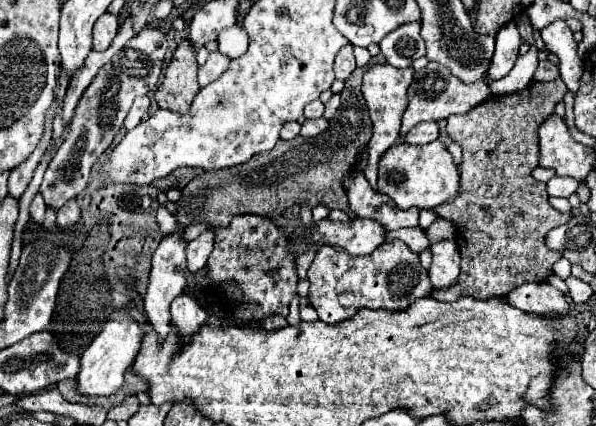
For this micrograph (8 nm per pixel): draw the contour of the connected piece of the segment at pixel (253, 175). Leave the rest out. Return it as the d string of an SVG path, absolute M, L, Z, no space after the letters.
M381 53L375 55L375 57L371 57L369 65L355 69L351 73L351 77L345 81L345 89L341 91L341 107L337 109L339 115L335 115L335 119L329 123L329 129L323 131L321 135L309 137L309 139L295 137L291 141L279 139L277 145L275 145L275 149L271 149L271 153L259 153L259 157L253 157L251 161L247 161L247 173L245 173L245 169L235 167L235 169L203 171L201 175L193 177L193 181L183 189L183 195L177 201L179 209L177 209L175 217L177 217L178 227L185 228L193 223L209 221L213 229L223 228L231 223L231 217L243 215L243 213L261 215L261 217L277 217L287 207L291 207L295 203L305 203L305 201L311 207L315 207L317 203L325 203L331 209L343 209L345 213L351 213L351 217L353 217L353 211L349 207L345 189L341 185L341 179L343 179L343 175L347 175L349 171L353 171L353 167L357 163L357 149L371 139L371 127L373 125L371 125L371 119L369 119L365 97L361 93L361 77L375 63L385 63L385 57Z

